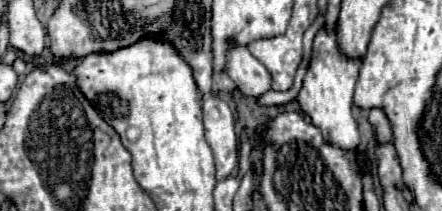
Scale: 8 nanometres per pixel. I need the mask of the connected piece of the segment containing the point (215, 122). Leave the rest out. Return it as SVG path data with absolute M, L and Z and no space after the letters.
M202 98L206 142L210 144L216 160L216 178L224 180L238 170L238 136L234 128L234 114L230 106L216 98Z

